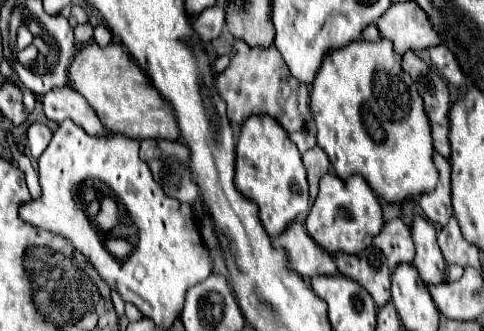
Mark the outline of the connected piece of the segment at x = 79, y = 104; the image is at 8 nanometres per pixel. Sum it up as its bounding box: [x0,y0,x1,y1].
[42,86,108,136]

